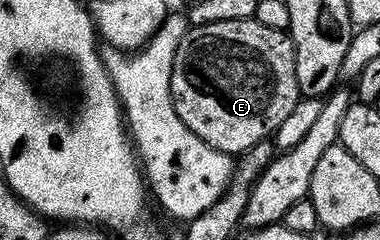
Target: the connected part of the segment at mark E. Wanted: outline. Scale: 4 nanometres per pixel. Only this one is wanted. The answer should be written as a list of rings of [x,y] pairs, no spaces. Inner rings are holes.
[[[252,18],[205,22],[204,25],[188,28],[187,33],[181,39],[181,43],[175,52],[173,71],[171,72],[171,91],[177,115],[181,117],[181,122],[185,123],[190,131],[193,131],[194,135],[203,139],[209,147],[213,147],[219,152],[230,155],[237,155],[237,153],[239,153],[238,155],[246,154],[248,149],[252,149],[257,143],[266,141],[274,135],[301,100],[301,94],[297,87],[297,71],[295,70],[295,45],[291,42],[290,36],[284,30],[263,26],[261,22]]]

